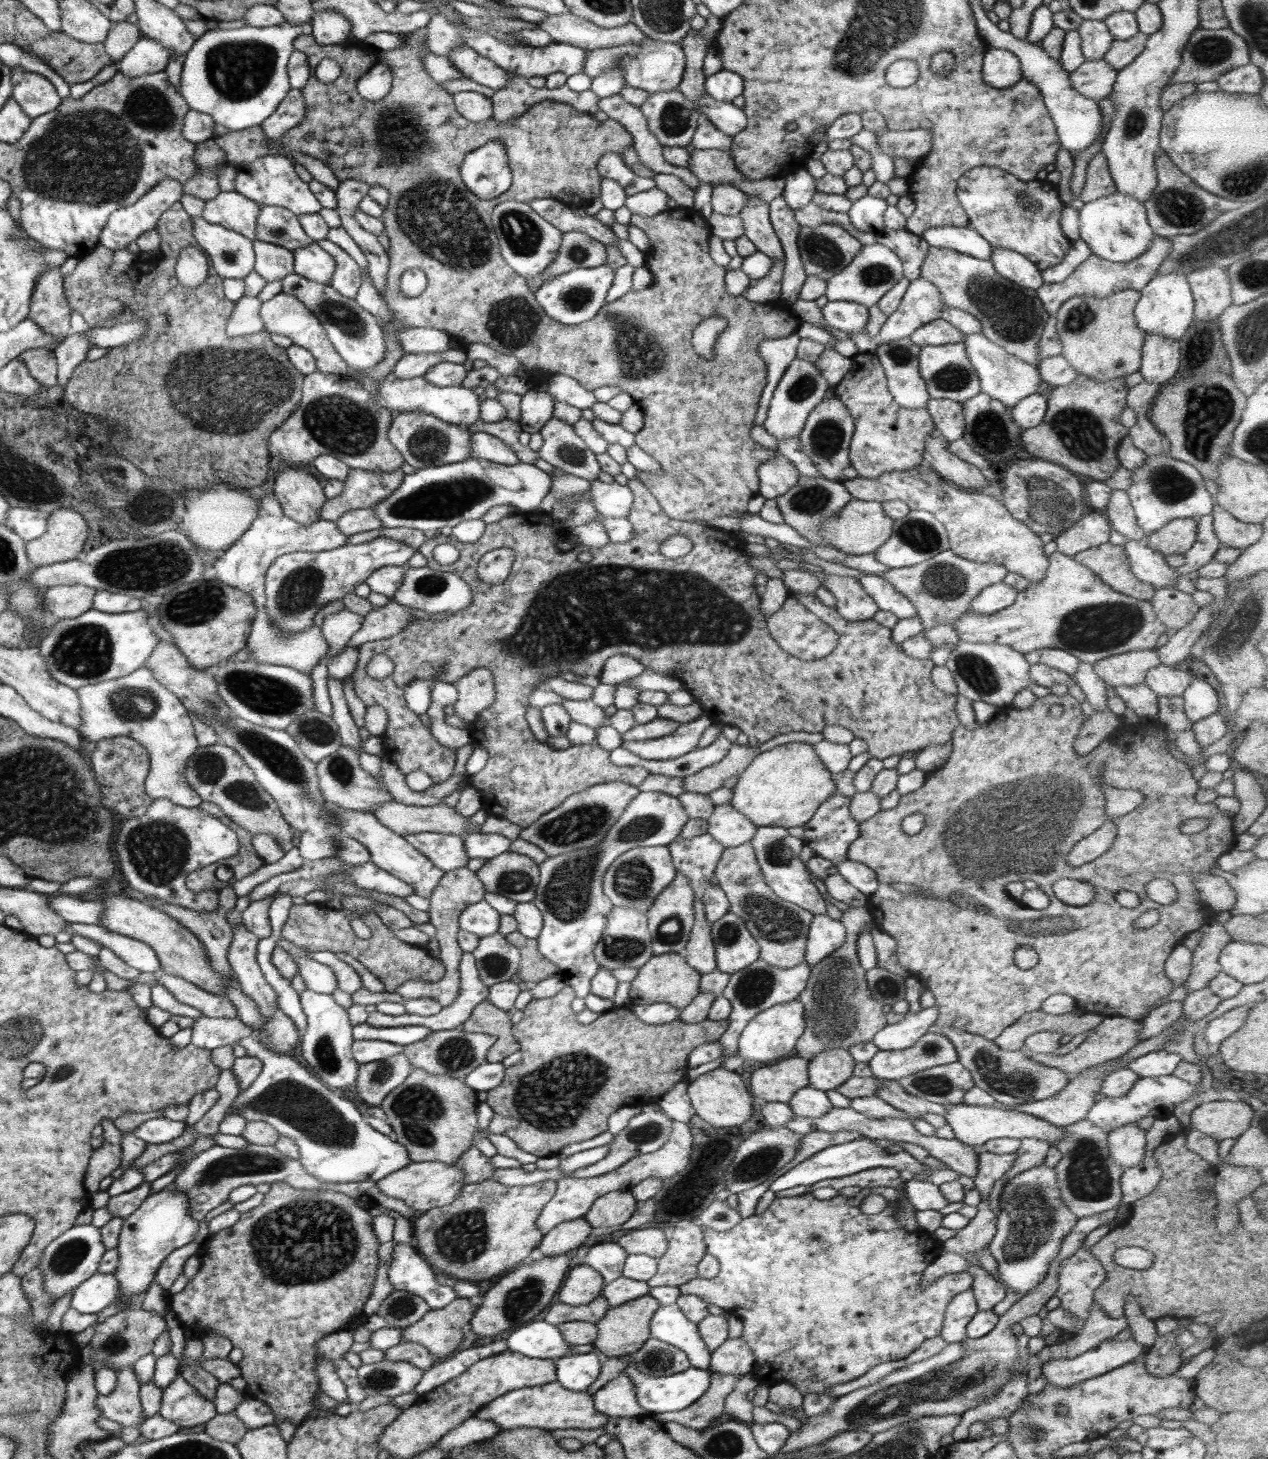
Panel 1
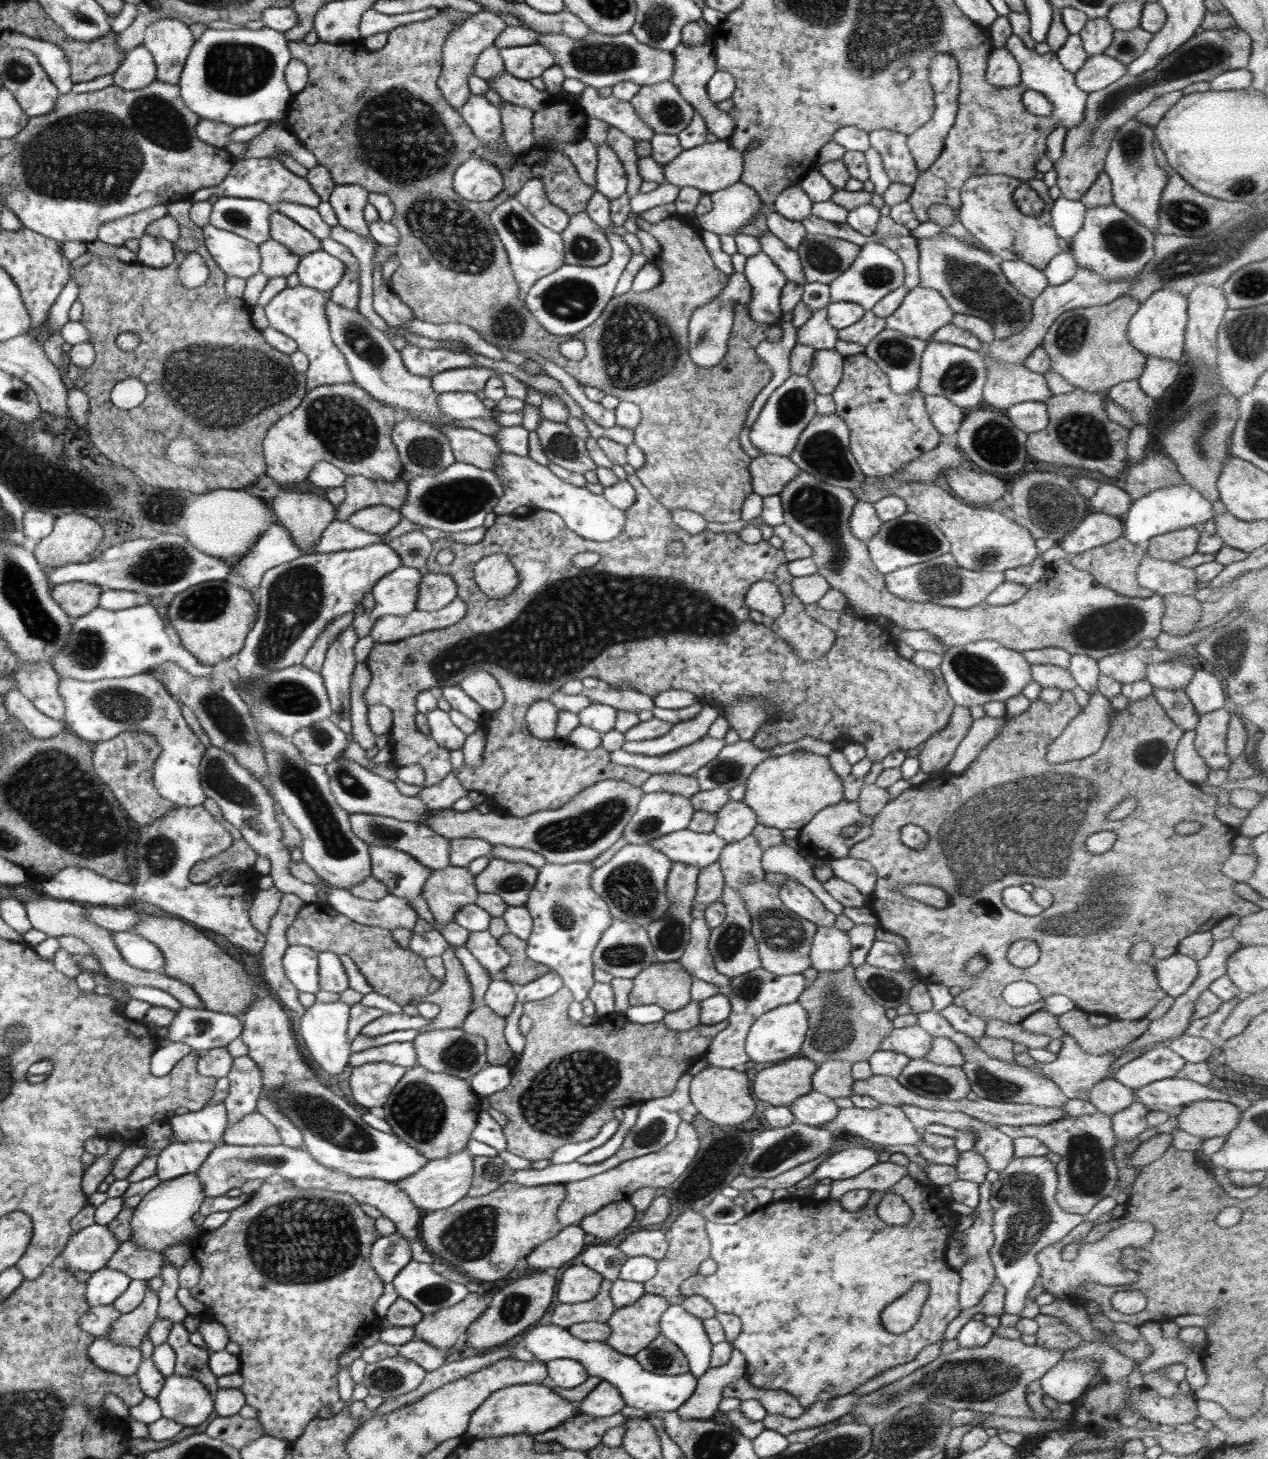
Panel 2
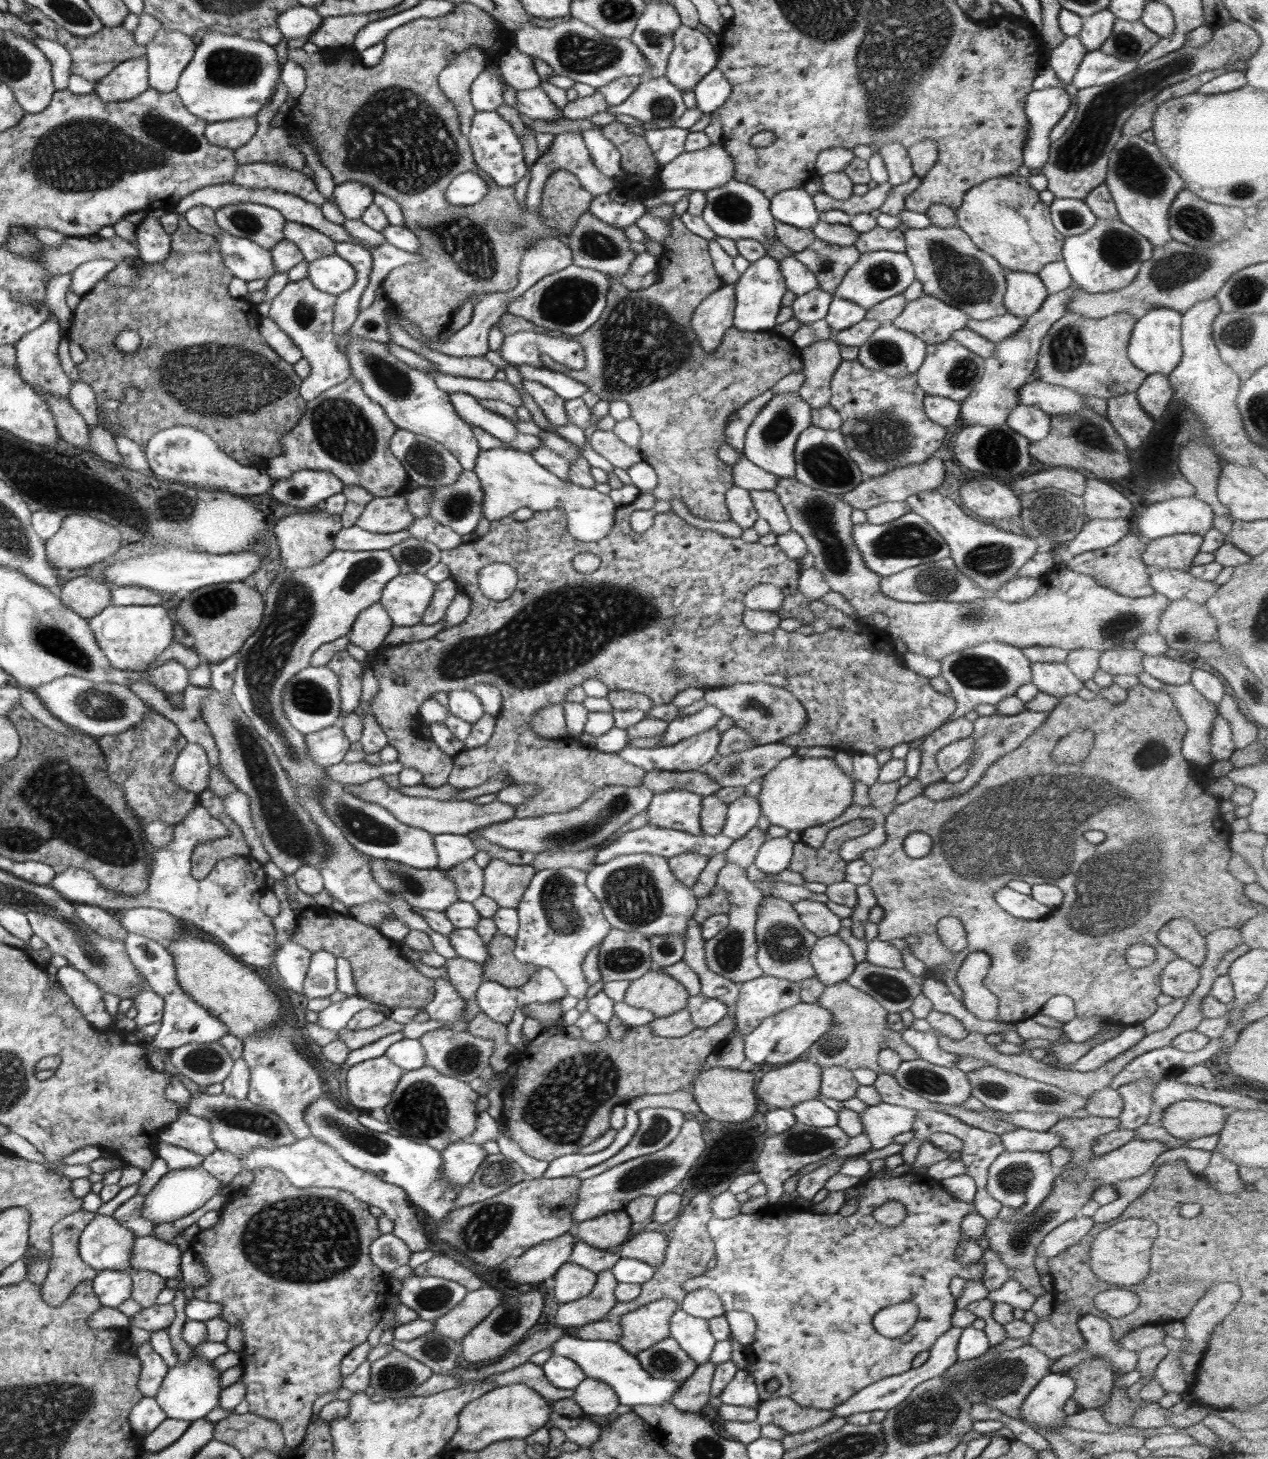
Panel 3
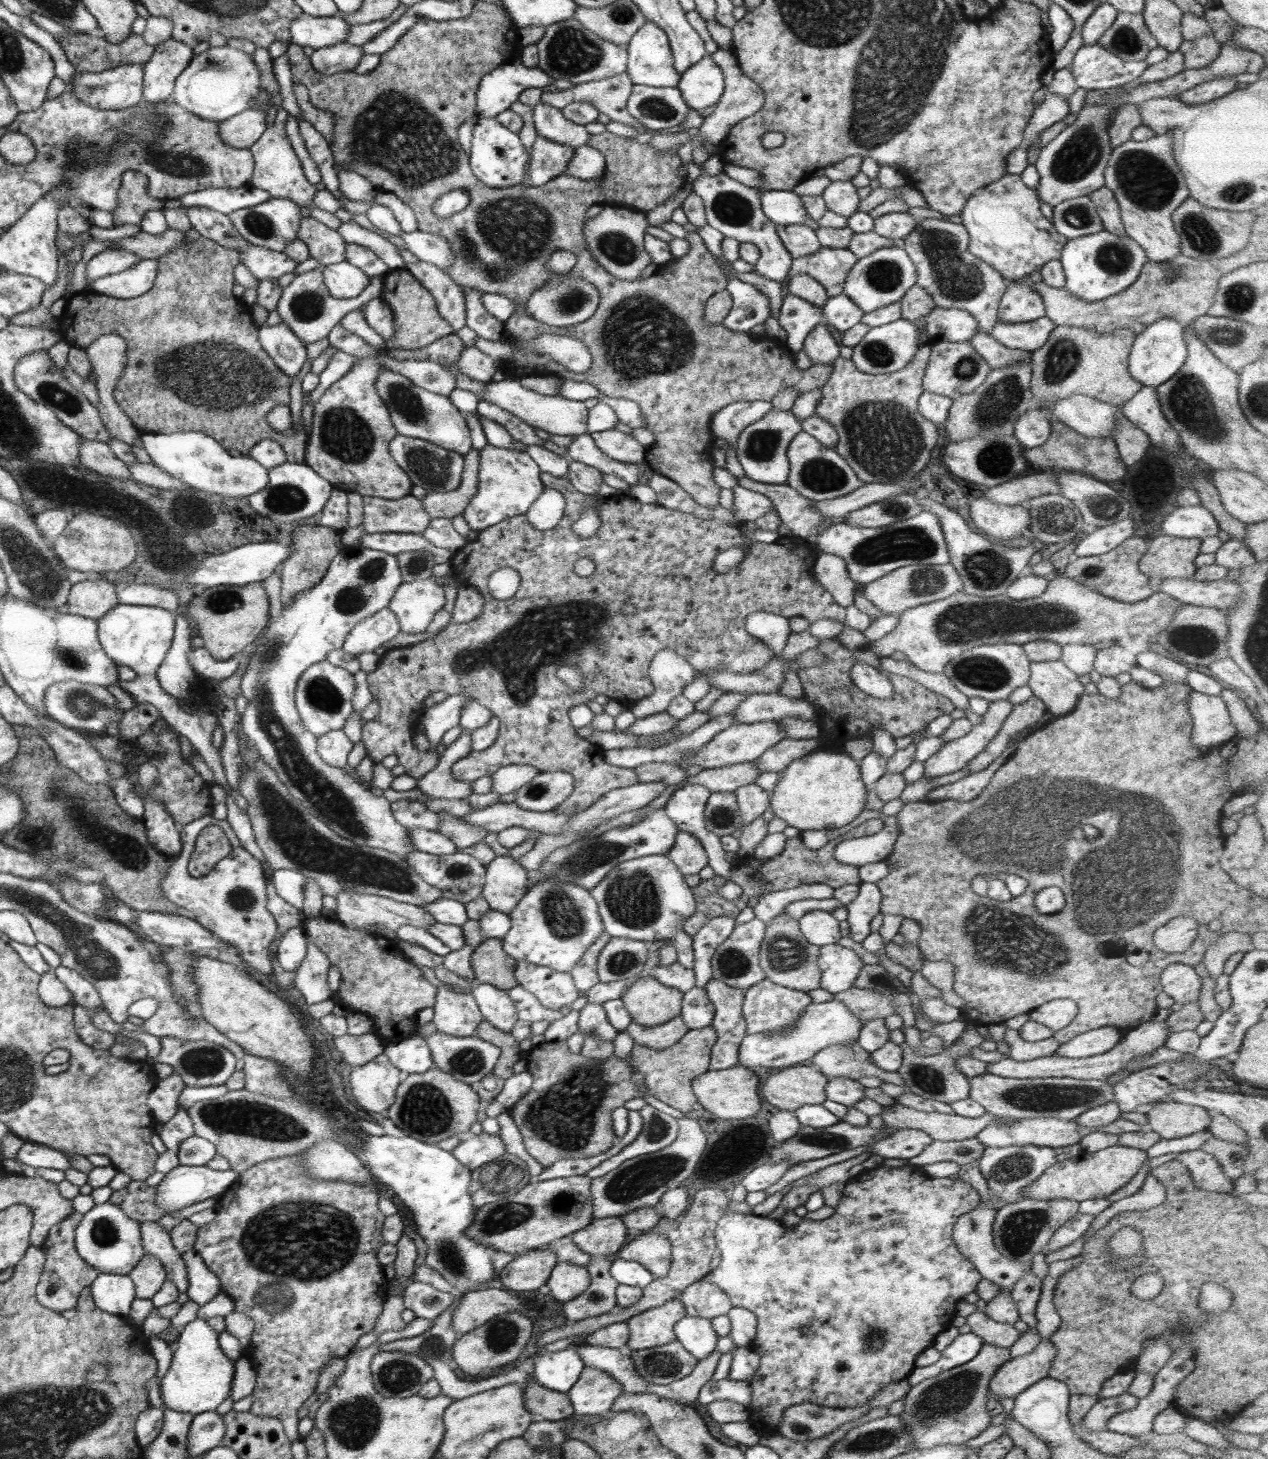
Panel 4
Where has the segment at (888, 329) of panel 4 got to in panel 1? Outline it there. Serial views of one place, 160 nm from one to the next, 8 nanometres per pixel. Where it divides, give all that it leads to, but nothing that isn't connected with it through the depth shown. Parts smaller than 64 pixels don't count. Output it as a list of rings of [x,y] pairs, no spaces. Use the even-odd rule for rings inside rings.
[[[901,338],[890,342],[880,343],[876,347],[875,356],[881,363],[885,376],[887,377],[887,387],[893,399],[904,408],[921,409],[926,408],[926,403],[931,399],[925,380],[920,376],[918,370],[918,356],[921,347],[914,344],[911,338]]]

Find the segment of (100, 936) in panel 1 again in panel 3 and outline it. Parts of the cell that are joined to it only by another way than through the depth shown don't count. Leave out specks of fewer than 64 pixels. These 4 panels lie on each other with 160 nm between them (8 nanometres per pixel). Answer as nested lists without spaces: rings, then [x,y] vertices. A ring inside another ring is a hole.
[[[130,933],[123,941],[127,957],[143,974],[148,987],[161,996],[165,1002],[162,1025],[158,1033],[153,1036],[150,1044],[162,1050],[171,1050],[190,1043],[216,1042],[222,1036],[229,1034],[228,1027],[221,1020],[218,1020],[218,1017],[212,1016],[207,1010],[204,1010],[178,986],[174,959],[166,947],[150,940],[150,938]]]

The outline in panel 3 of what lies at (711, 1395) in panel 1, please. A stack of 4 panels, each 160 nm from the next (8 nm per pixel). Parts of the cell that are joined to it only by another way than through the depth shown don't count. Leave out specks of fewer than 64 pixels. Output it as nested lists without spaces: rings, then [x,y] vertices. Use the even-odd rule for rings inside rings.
[[[708,1361],[697,1365],[692,1376],[681,1381],[681,1387],[676,1390],[671,1398],[671,1403],[678,1410],[700,1414],[700,1410],[708,1404],[708,1399],[711,1397],[711,1380],[714,1371],[713,1362]]]

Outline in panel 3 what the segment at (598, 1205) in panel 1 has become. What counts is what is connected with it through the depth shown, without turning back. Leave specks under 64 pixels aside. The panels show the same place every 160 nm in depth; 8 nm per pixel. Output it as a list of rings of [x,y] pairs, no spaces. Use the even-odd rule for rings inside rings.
[[[618,1210],[577,1224],[574,1236],[599,1250],[617,1248],[628,1238],[632,1224],[626,1210]]]

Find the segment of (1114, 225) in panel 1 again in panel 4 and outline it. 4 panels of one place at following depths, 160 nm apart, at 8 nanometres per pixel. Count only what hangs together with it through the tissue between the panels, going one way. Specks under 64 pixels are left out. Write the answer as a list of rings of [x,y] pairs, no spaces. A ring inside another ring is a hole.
[[[1103,229],[1096,234],[1068,239],[1059,262],[1064,268],[1065,288],[1074,297],[1092,303],[1127,290],[1149,260],[1146,251],[1134,239],[1126,234],[1114,235]]]

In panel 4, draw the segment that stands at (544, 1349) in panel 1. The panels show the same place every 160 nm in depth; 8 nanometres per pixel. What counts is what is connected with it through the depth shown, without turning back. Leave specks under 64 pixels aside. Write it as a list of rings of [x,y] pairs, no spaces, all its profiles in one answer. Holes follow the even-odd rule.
[[[587,1343],[572,1345],[582,1357],[585,1366],[604,1370],[622,1385],[623,1393],[642,1394],[648,1392],[650,1382],[646,1382],[634,1368],[631,1357],[624,1356],[618,1348],[594,1346]]]

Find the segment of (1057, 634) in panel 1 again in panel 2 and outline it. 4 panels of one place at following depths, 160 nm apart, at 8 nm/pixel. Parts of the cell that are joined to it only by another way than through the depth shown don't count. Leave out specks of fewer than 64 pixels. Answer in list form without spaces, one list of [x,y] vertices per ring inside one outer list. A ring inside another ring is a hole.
[[[800,471],[784,486],[779,495],[783,505],[784,524],[787,524],[806,541],[808,546],[811,546],[813,550],[811,557],[816,564],[817,573],[828,581],[830,588],[842,592],[849,605],[860,617],[872,619],[872,616],[879,614],[902,628],[927,630],[945,646],[950,647],[989,640],[999,642],[1002,646],[1021,653],[1054,647],[1067,650],[1071,655],[1087,654],[1094,660],[1138,647],[1141,640],[1153,640],[1163,631],[1161,627],[1161,618],[1165,613],[1163,597],[1154,594],[1148,598],[1130,598],[1118,594],[1110,590],[1110,587],[1096,582],[1089,572],[1072,566],[1069,557],[1054,560],[1047,565],[1044,577],[1029,586],[1020,600],[1007,605],[989,605],[984,601],[972,608],[955,609],[934,603],[902,600],[886,588],[885,575],[874,566],[867,543],[858,540],[850,530],[849,518],[857,502],[856,495],[851,490],[820,482],[811,474]]]

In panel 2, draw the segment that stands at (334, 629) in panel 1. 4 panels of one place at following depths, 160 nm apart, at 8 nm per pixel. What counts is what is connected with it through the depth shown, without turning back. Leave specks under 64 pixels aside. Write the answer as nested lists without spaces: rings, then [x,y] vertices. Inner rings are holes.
[[[354,622],[349,624],[332,642],[326,651],[323,667],[319,672],[325,682],[331,704],[329,720],[346,734],[351,733],[350,680],[356,668],[354,654],[359,636],[354,630]]]

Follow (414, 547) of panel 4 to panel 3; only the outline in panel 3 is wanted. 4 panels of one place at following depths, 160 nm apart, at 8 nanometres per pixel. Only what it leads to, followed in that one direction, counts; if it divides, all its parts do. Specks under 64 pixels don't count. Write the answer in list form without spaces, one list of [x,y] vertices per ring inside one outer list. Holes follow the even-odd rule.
[[[354,525],[350,528],[342,527],[342,530],[335,534],[333,543],[336,550],[351,550],[352,552],[389,550],[390,547],[400,544],[410,537],[411,534],[407,530],[399,530],[390,534],[378,534],[368,532],[368,530]]]

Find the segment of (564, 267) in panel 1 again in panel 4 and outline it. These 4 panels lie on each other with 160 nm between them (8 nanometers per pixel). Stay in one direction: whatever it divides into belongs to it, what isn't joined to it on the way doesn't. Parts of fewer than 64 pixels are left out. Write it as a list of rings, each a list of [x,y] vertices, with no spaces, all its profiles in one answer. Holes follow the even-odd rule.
[[[605,204],[598,216],[585,220],[582,234],[588,252],[608,274],[620,280],[633,281],[640,278],[642,271],[653,263],[650,254],[644,248],[644,236],[648,226],[644,210]]]

